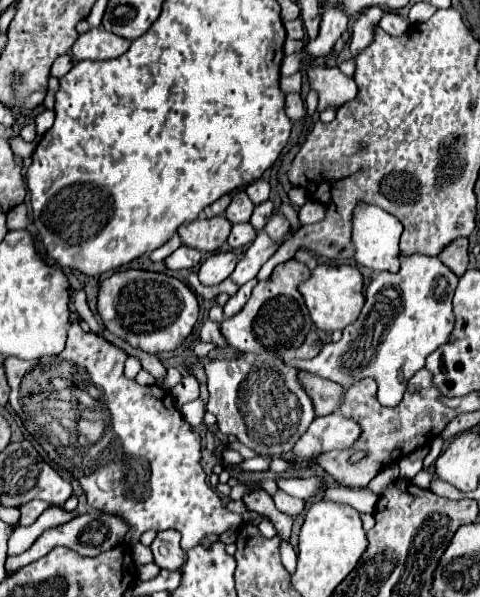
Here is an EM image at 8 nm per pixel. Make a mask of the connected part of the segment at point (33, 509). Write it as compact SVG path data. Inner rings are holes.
M34 499L20 507L21 519L18 526L33 524L44 510L54 506L42 500Z

